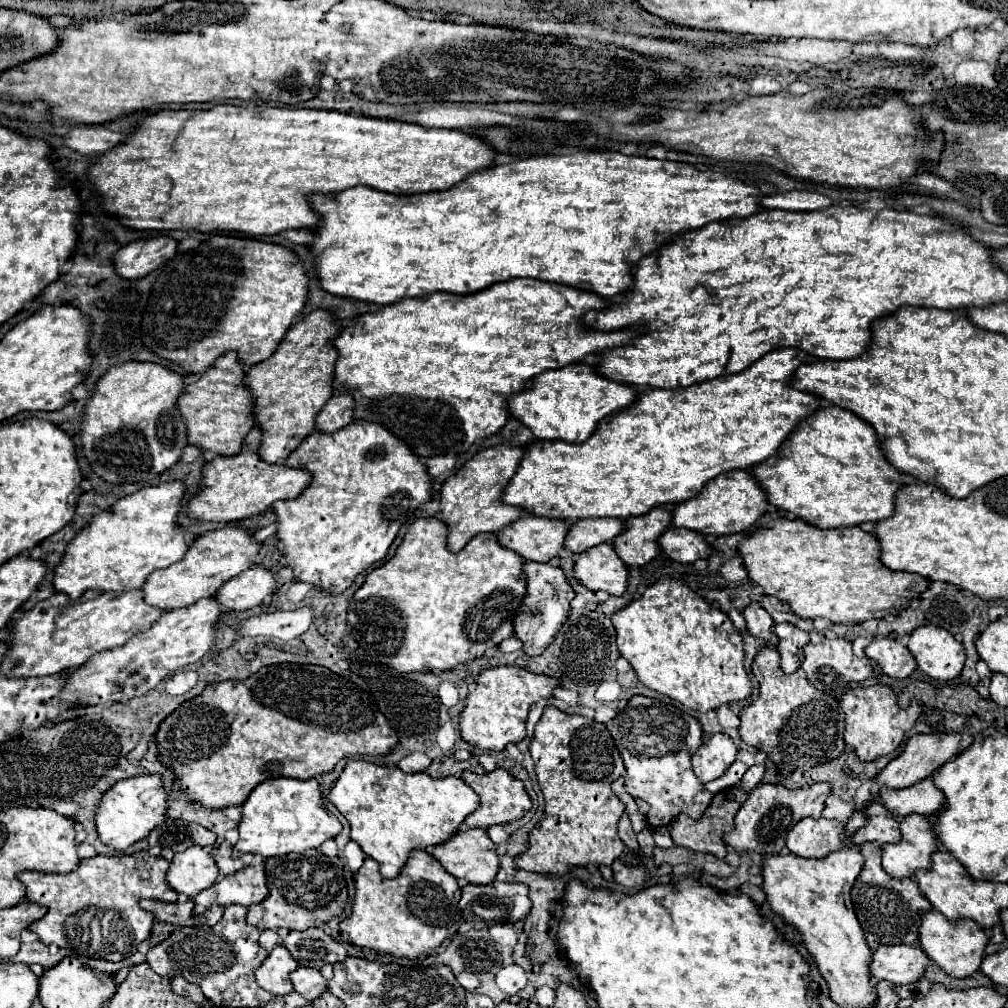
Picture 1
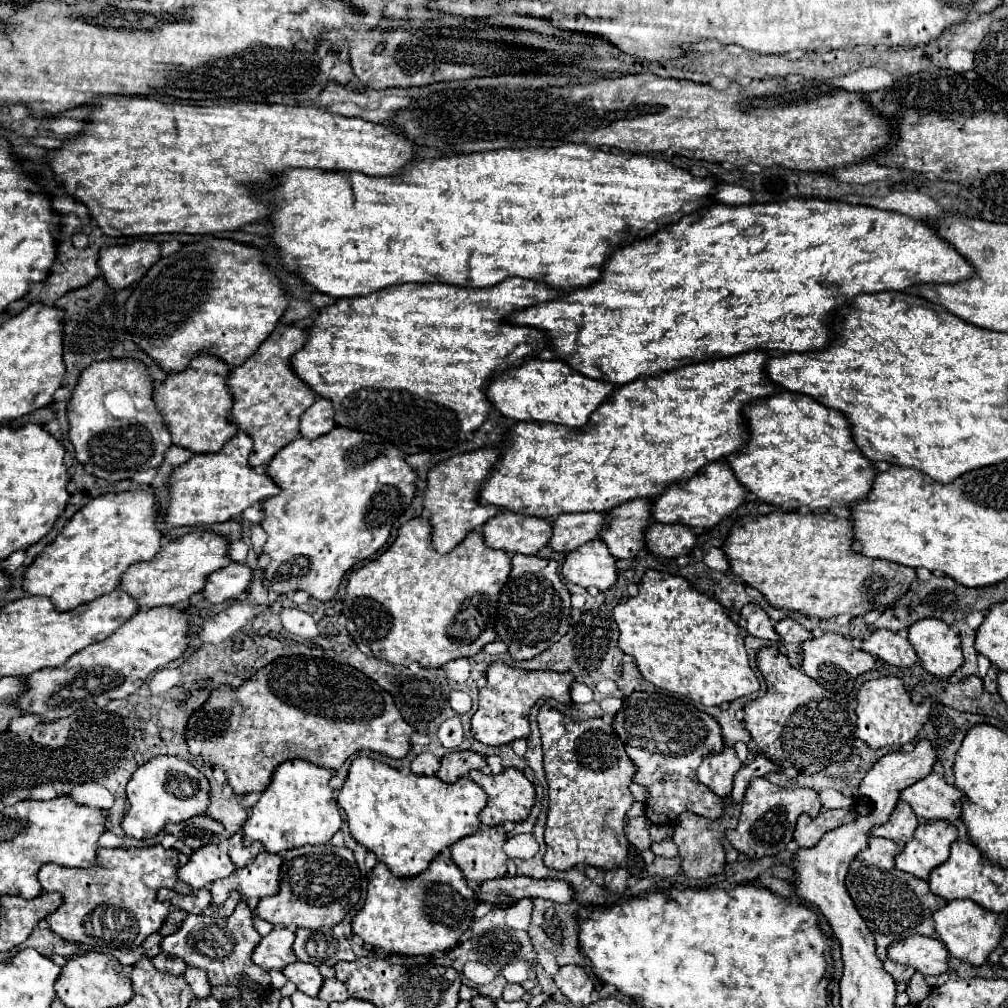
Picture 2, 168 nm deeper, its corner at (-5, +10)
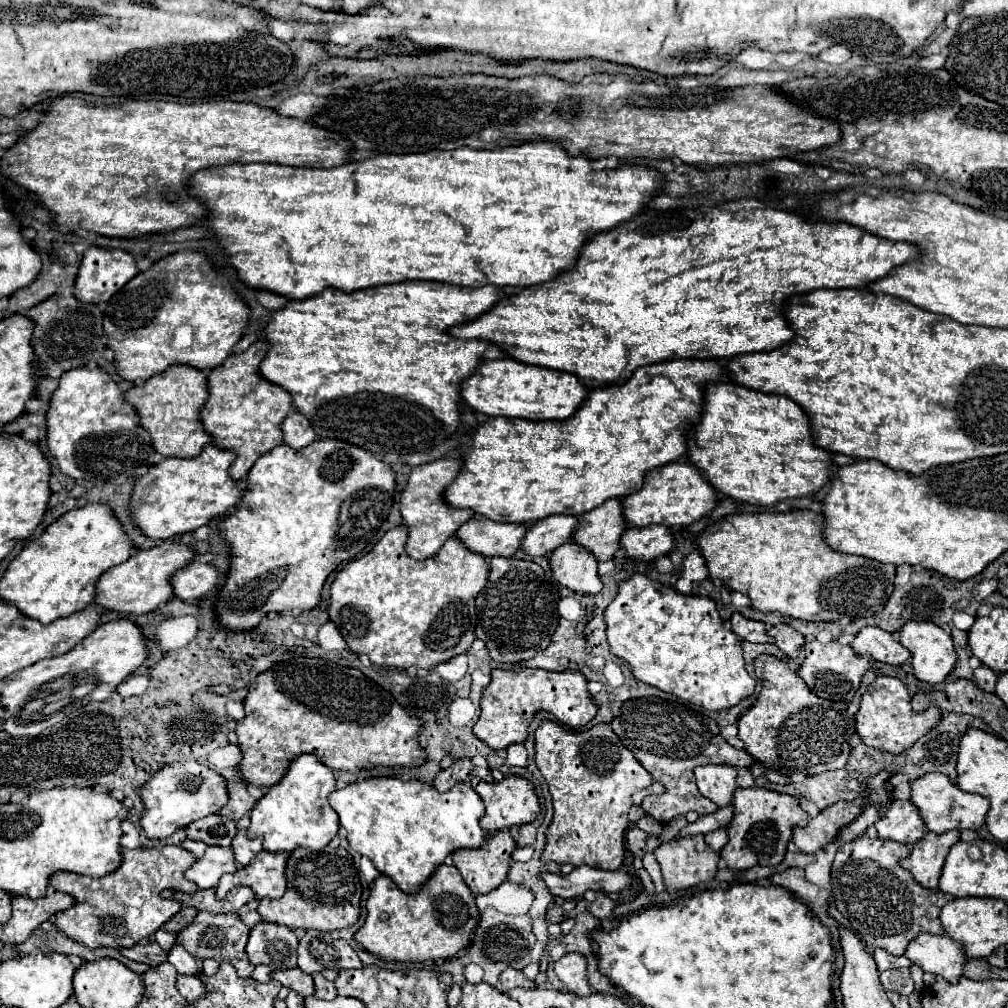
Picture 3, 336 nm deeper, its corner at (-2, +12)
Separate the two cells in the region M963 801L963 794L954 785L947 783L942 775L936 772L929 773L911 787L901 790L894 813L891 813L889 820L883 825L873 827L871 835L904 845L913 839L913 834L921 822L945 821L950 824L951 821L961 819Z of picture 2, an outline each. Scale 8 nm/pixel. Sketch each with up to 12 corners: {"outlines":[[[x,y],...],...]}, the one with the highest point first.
{"outlines":[[[936,772],[902,789],[921,822],[962,817],[963,794]],[[899,800],[889,820],[871,835],[904,845],[921,821]]]}

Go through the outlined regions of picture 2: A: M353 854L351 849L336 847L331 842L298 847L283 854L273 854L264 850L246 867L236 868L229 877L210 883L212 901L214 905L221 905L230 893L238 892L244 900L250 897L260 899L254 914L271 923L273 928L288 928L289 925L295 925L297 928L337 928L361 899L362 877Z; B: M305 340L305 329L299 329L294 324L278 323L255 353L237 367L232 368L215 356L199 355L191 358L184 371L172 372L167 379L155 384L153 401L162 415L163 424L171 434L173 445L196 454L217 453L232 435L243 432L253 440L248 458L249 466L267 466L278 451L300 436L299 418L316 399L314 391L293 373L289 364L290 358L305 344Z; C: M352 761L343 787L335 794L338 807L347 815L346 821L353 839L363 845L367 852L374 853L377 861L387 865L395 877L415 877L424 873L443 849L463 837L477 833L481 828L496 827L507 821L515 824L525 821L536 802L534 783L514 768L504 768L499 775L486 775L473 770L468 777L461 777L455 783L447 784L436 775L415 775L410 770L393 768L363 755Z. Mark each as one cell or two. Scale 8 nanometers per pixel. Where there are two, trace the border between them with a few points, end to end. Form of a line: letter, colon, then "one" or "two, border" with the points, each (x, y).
A: two, border (282, 854), (279, 890), (276, 894), (269, 895), (260, 900)
B: two, border (231, 367), (225, 379), (232, 397), (226, 418), (238, 431)
C: two, border (467, 778), (470, 778), (486, 794), (485, 805), (478, 814), (482, 827)

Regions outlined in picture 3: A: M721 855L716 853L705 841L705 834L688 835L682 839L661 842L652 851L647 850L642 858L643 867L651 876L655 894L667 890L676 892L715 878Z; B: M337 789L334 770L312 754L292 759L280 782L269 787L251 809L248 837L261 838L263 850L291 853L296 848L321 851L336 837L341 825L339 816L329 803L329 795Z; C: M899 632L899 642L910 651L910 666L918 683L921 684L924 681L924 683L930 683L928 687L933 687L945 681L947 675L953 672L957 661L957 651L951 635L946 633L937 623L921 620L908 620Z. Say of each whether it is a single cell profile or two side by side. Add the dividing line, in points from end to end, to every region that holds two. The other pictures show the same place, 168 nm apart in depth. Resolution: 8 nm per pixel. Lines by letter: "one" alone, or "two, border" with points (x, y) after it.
A: two, border (652, 850), (652, 854), (661, 870), (662, 881), (666, 889)
B: one
C: one

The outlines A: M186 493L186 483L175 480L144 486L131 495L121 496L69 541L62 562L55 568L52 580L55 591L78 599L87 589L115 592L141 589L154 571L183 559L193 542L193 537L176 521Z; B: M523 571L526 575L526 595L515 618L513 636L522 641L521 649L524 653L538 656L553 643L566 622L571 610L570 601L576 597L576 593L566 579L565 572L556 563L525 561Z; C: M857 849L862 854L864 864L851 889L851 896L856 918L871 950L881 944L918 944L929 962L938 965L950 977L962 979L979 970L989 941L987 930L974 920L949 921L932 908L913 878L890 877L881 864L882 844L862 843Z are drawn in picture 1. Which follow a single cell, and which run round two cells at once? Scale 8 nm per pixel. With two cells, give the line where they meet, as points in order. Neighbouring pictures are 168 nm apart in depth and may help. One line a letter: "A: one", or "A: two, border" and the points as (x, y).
A: one
B: one
C: two, border (932, 909), (928, 909), (920, 917), (916, 935), (917, 943)

